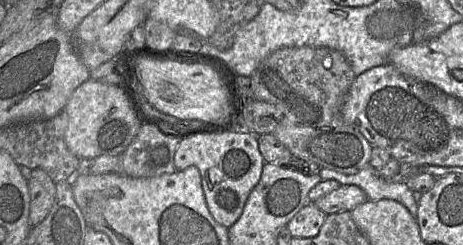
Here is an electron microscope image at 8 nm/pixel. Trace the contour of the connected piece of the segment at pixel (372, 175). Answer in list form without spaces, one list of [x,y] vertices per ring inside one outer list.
[[[367,165],[354,175],[346,175],[326,168],[320,168],[318,174],[322,181],[336,180],[341,185],[358,186],[370,201],[382,199],[397,201],[417,220],[418,204],[423,193],[413,192],[405,182],[385,180],[371,165]]]

